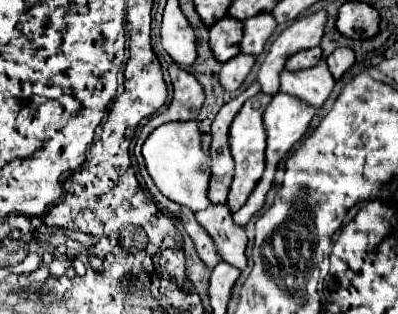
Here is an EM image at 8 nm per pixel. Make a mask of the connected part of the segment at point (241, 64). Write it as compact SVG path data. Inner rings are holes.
M238 54L230 62L226 62L222 66L222 72L220 72L220 84L224 86L224 90L234 92L246 80L248 72L254 66L254 60L256 58L250 56L250 54Z

